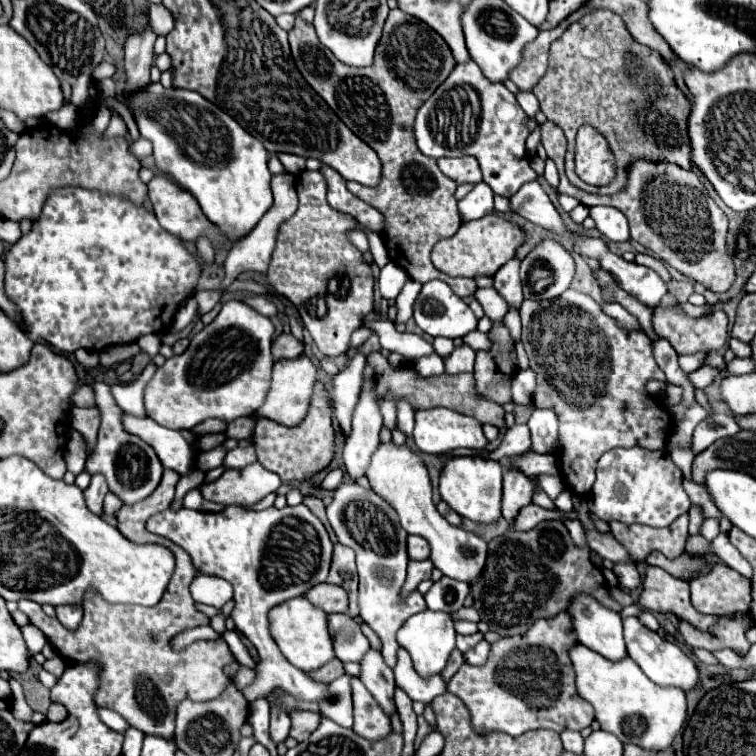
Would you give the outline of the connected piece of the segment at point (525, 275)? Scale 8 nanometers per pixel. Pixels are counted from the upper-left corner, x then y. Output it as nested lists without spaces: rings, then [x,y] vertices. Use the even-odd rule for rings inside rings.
[[[544,237],[522,261],[520,279],[522,279],[522,287],[524,287],[524,297],[526,299],[554,299],[558,295],[562,295],[570,287],[574,269],[576,269],[576,263],[574,263],[570,251],[566,251],[556,239]]]

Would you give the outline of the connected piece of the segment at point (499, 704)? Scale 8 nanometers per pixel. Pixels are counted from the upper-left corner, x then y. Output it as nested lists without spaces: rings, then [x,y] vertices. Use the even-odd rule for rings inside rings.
[[[568,611],[550,619],[538,619],[526,633],[502,637],[492,643],[486,665],[462,665],[450,679],[448,689],[466,703],[478,733],[504,731],[508,735],[522,735],[532,729],[550,729],[556,733],[564,729],[582,731],[594,721],[594,709],[576,695],[572,683],[570,647],[574,645],[578,645],[578,637]]]

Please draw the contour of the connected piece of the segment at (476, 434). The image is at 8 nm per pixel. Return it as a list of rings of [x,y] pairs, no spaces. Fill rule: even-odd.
[[[452,409],[416,411],[414,441],[422,453],[430,455],[454,449],[484,449],[488,445],[482,425]]]

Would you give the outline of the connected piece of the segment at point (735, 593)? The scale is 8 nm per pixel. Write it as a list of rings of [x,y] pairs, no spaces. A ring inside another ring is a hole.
[[[712,563],[708,571],[690,581],[692,605],[700,613],[728,615],[746,611],[750,603],[750,581],[724,563]]]

